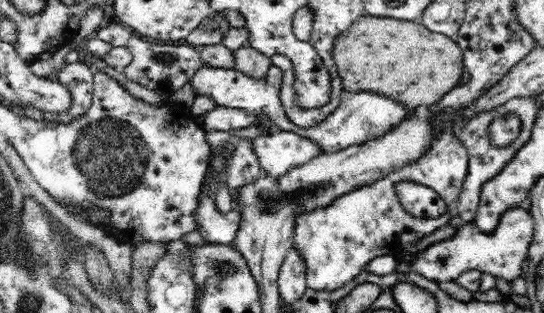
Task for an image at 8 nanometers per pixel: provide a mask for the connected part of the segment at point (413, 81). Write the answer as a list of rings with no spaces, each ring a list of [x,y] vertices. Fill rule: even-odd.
[[[358,18],[344,34],[336,38],[332,58],[336,54],[336,68],[340,70],[345,91],[380,90],[392,94],[413,109],[428,109],[452,88],[461,84],[464,53],[452,36],[436,34],[424,28],[422,22],[404,22],[396,18]]]

